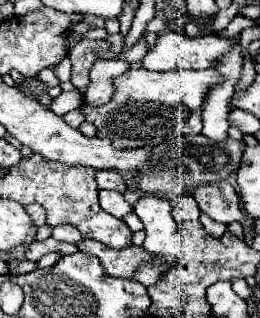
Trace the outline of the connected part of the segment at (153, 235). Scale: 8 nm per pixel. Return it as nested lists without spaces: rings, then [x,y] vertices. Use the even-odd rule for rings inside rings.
[[[143,195],[143,197],[135,203],[133,211],[139,215],[139,219],[141,219],[143,225],[145,225],[147,237],[145,237],[145,241],[143,241],[143,249],[147,249],[149,253],[155,255],[153,265],[147,265],[147,269],[149,269],[151,273],[135,273],[135,279],[137,279],[139,283],[143,283],[145,287],[149,287],[149,285],[153,285],[153,283],[159,279],[161,271],[163,271],[169,263],[175,263],[175,261],[181,257],[181,239],[179,239],[179,235],[177,235],[177,223],[175,223],[175,217],[173,217],[173,203],[171,203],[169,197]]]

